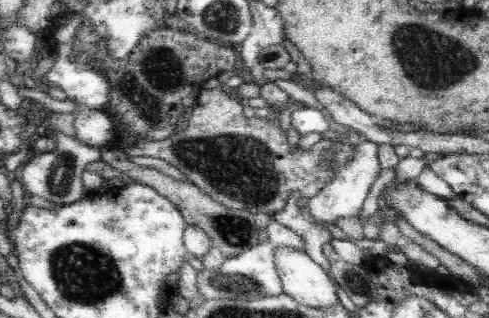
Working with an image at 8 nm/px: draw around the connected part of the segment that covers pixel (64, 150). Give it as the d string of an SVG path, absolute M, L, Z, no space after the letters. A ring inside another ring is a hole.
M57 130L50 136L57 140L55 150L44 152L35 160L31 159L31 162L23 162L18 172L18 179L27 196L37 196L59 206L78 202L87 192L83 185L83 173L87 164L99 160L99 149L79 143L77 139L65 136Z

